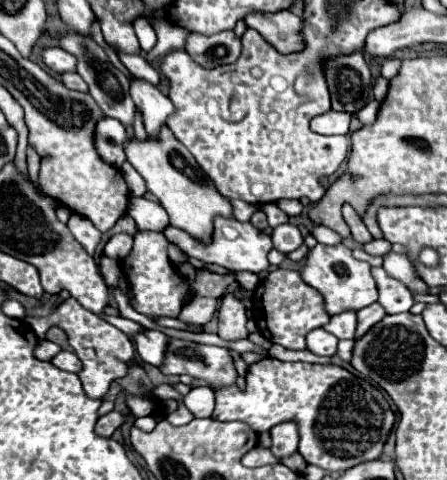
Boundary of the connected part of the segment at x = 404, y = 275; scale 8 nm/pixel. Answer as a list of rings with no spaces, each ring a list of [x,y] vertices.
[[[389,251],[385,257],[383,257],[383,269],[399,279],[401,283],[405,283],[411,291],[417,291],[417,293],[427,293],[427,285],[423,281],[419,281],[419,277],[415,277],[415,269],[411,265],[411,261],[401,255],[401,253],[395,253],[395,251]]]

